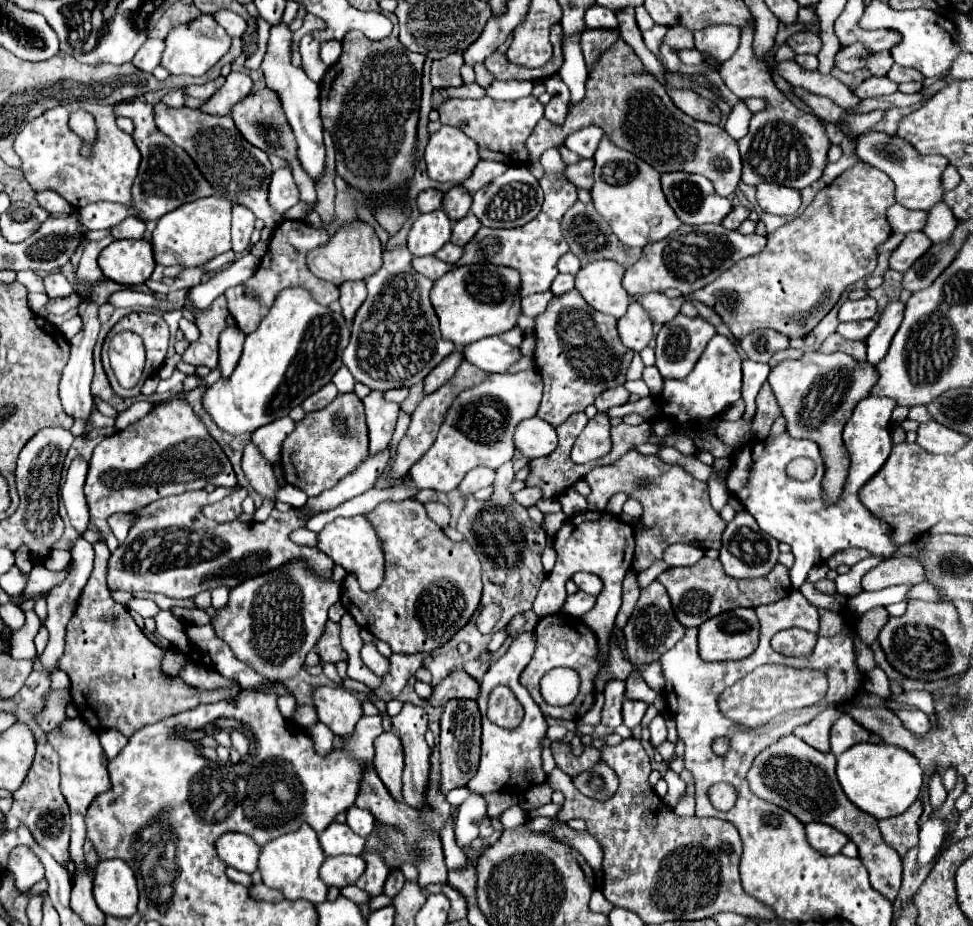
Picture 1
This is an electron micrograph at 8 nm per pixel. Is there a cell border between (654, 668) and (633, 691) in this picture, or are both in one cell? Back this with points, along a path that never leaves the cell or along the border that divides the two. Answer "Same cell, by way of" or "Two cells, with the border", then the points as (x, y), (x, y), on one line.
Two cells, with the border (639, 669), (641, 674), (643, 675), (643, 678), (646, 680), (646, 683), (653, 690), (656, 690), (659, 694), (662, 695)

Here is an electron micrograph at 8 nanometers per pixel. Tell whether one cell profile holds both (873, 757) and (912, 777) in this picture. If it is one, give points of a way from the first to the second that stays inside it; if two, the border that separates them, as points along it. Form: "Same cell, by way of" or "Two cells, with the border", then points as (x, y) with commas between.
Same cell, by way of (893, 772)

